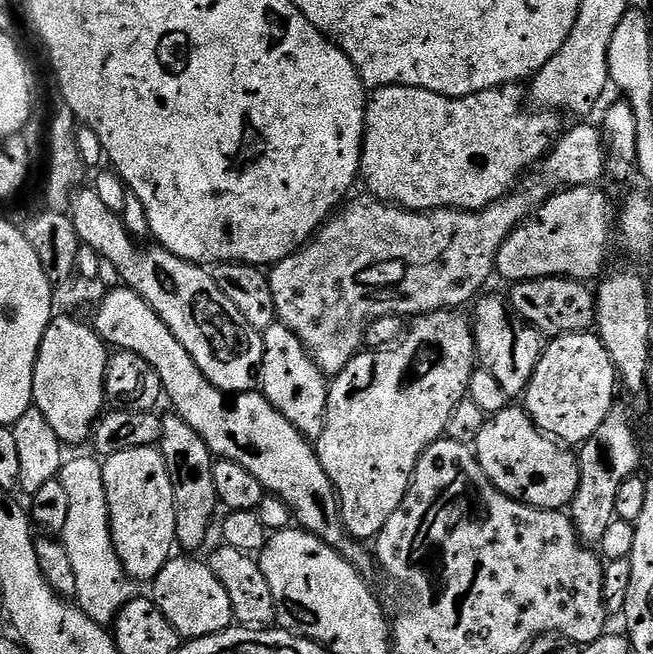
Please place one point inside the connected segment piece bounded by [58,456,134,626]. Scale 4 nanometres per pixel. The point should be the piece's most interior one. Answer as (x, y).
(102, 587)

